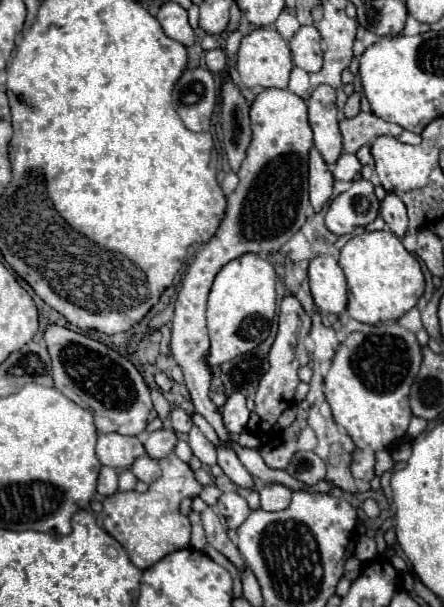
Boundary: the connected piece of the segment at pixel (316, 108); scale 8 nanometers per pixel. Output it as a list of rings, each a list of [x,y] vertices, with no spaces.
[[[319,86],[313,90],[307,100],[309,106],[309,124],[315,130],[315,148],[321,152],[323,160],[333,166],[341,152],[341,132],[337,122],[337,104],[335,90],[331,86]]]

